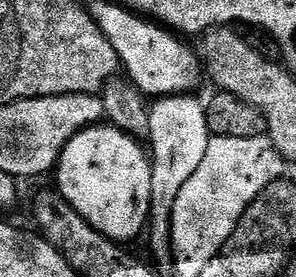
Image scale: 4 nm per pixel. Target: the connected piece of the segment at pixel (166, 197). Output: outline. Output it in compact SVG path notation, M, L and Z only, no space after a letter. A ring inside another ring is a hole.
M175 95L153 100L148 114L150 127L146 141L150 146L152 162L150 181L152 249L156 253L167 254L172 247L172 212L178 199L178 191L186 187L186 179L190 179L190 175L198 171L198 166L206 156L206 147L210 140L208 111L205 102L199 101L196 95Z

